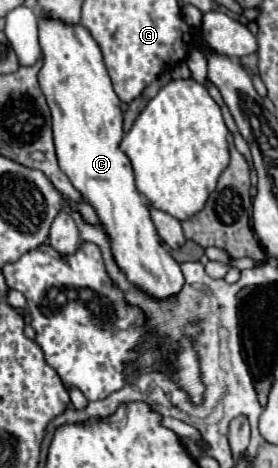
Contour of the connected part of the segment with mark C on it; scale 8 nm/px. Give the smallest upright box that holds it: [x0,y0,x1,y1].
[39,18,185,300]

